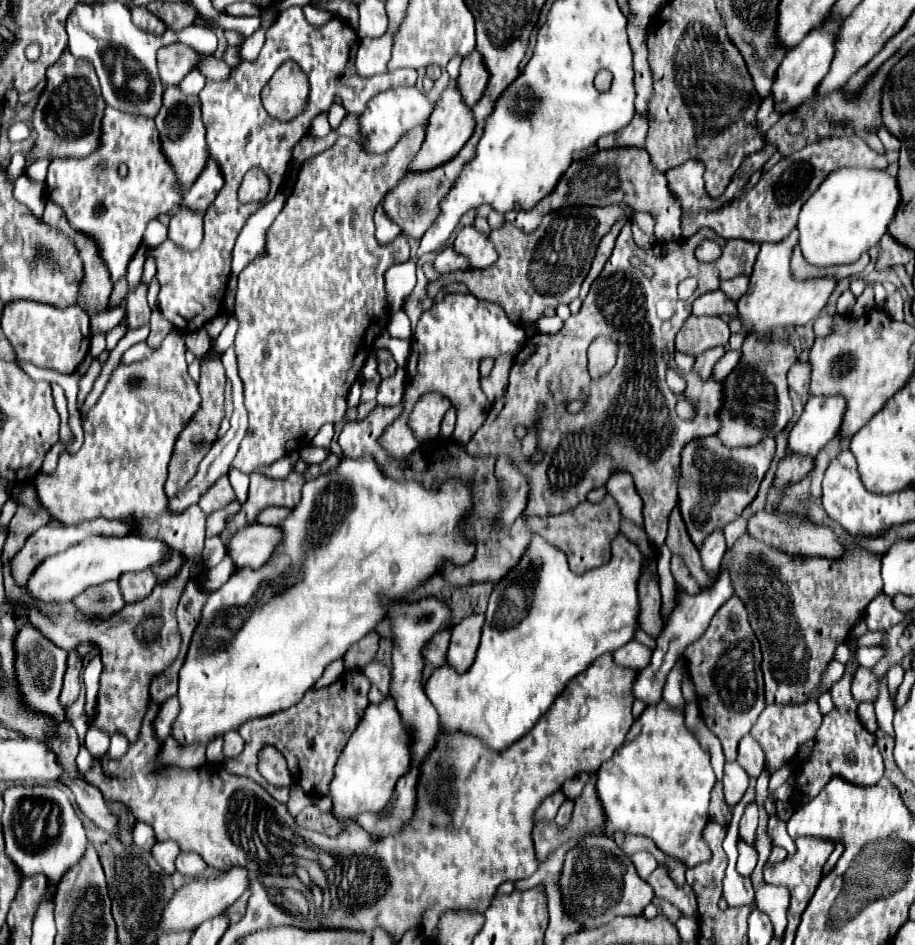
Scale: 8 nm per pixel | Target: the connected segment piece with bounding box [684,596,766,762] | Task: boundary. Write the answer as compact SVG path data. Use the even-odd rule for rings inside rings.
M732 596L712 618L708 630L696 640L692 642L686 650L684 650L684 660L688 664L688 670L694 678L694 684L696 684L696 694L698 694L698 704L700 704L700 714L702 718L706 716L706 726L720 738L722 742L722 748L724 748L724 754L726 754L726 762L734 762L736 760L736 748L738 748L738 742L742 736L746 736L752 728L752 724L756 722L758 714L764 710L764 682L760 678L760 658L762 658L762 652L760 652L760 642L748 622L748 610L746 610L746 604L742 598L738 596ZM736 616L738 618L738 626L736 630L730 628L728 620Z

